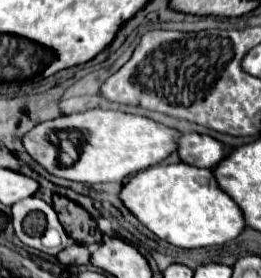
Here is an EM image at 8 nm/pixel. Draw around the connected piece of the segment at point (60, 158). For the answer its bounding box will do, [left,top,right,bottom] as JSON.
[23,109,175,183]

